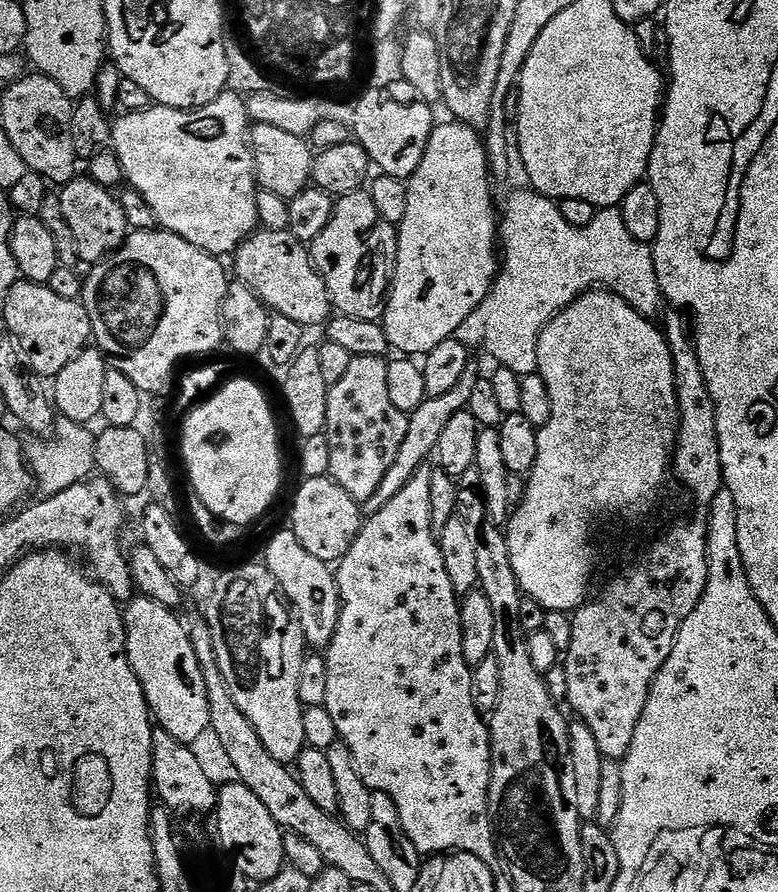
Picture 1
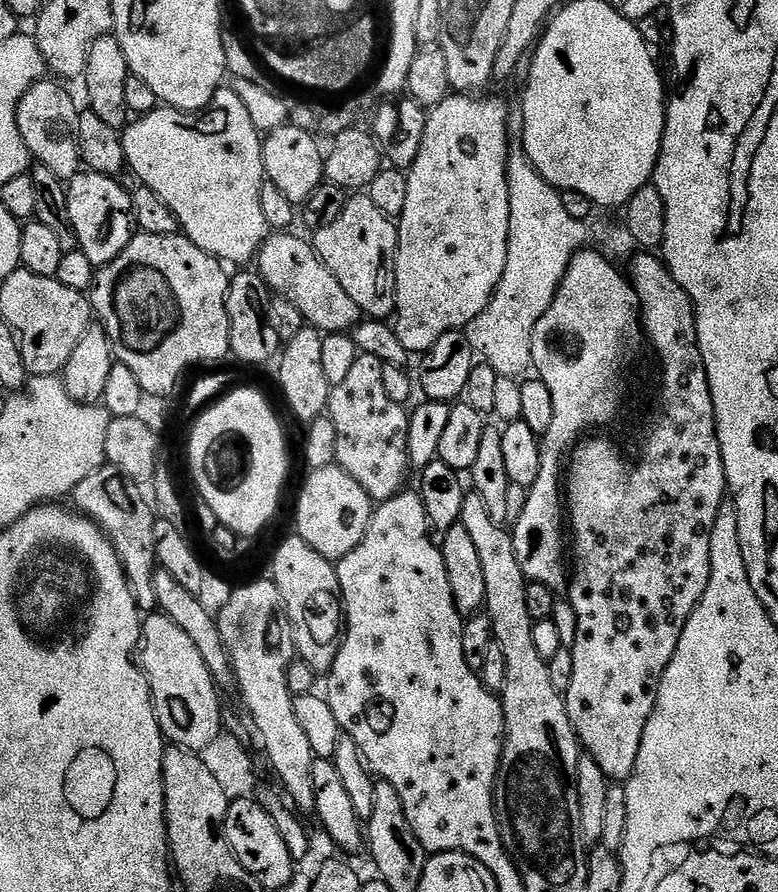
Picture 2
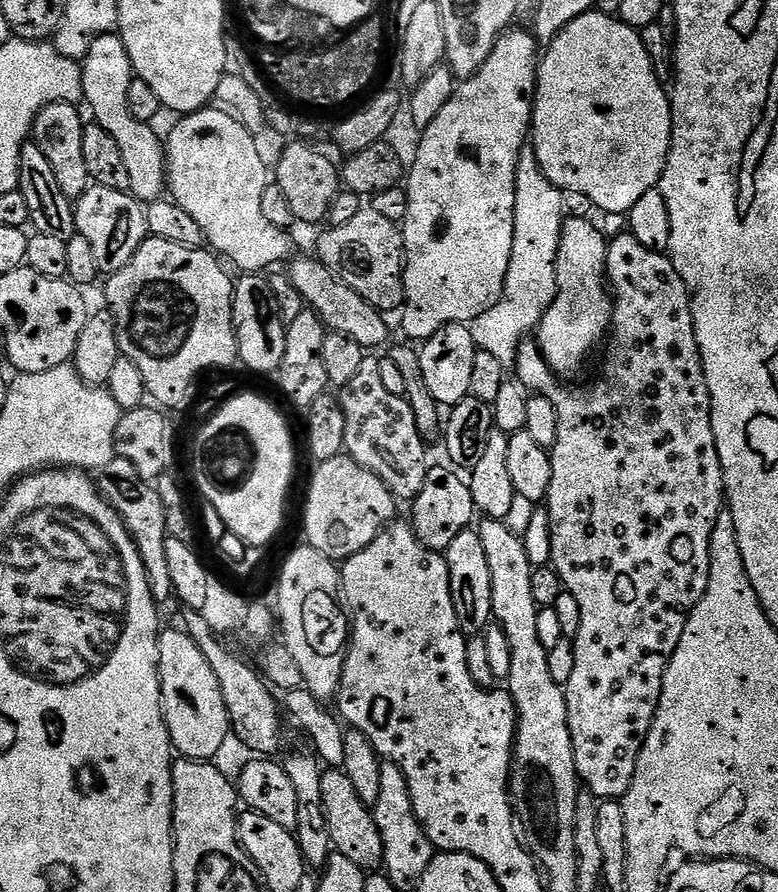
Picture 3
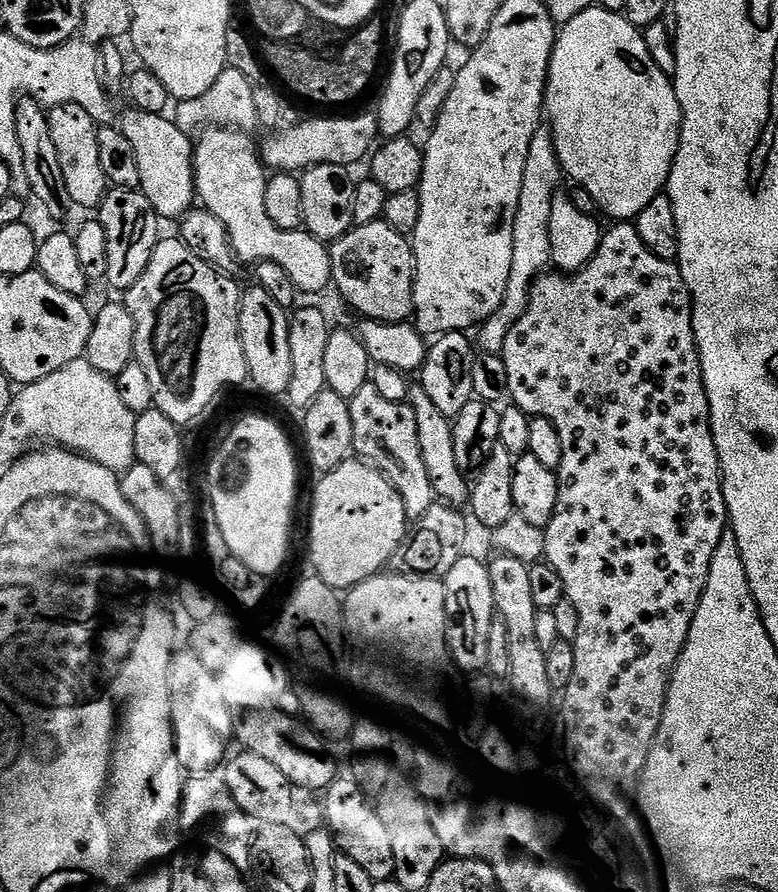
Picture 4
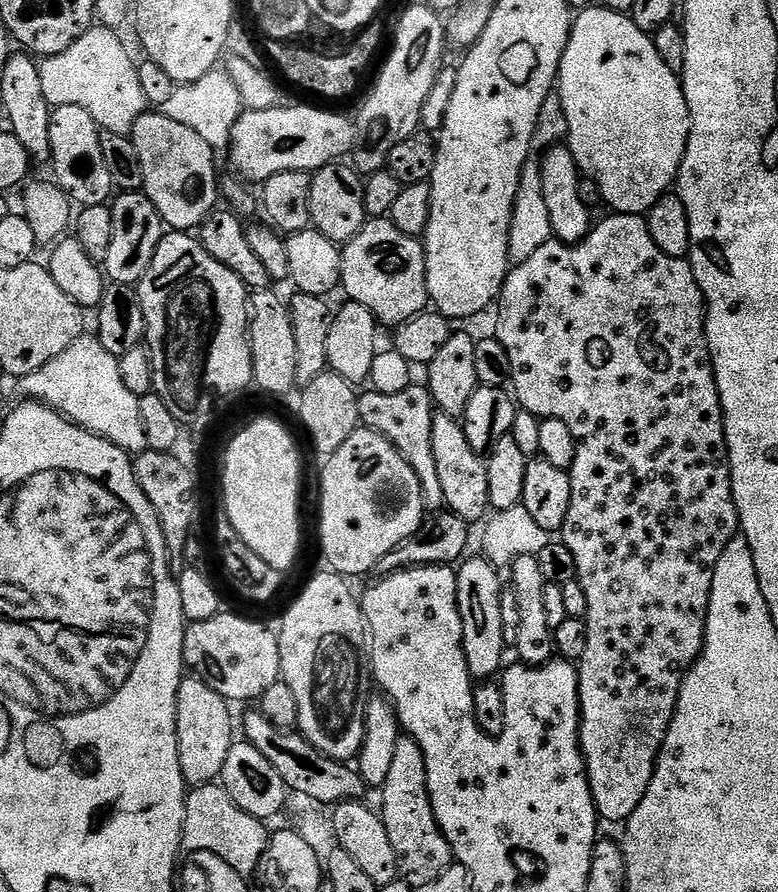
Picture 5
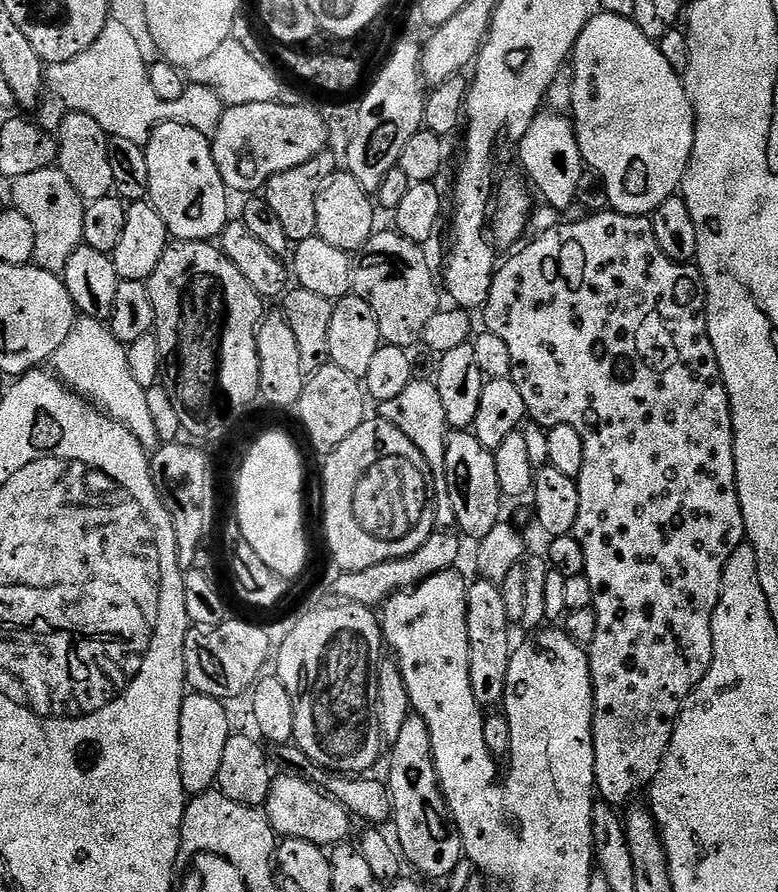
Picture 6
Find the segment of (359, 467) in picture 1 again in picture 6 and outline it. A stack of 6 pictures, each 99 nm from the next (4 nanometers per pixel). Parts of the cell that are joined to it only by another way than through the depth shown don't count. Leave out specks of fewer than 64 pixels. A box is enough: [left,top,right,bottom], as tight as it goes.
[379,378,456,530]

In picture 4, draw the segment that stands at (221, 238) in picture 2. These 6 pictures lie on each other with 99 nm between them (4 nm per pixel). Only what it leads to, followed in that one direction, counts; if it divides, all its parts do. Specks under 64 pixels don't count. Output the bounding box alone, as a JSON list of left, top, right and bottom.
[192,126,332,293]

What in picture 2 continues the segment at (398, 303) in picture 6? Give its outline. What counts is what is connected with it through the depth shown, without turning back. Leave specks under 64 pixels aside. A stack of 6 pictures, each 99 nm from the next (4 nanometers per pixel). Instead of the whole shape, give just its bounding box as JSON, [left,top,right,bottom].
[314,194,397,321]

